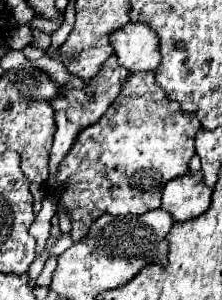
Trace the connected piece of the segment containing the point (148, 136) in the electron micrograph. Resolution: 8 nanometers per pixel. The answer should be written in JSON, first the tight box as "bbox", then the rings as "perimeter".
{"bbox":[53,72,201,242],"perimeter":[[[135,72],[129,76],[123,92],[107,108],[107,112],[91,126],[77,134],[75,144],[57,166],[57,178],[53,198],[57,212],[65,210],[73,224],[73,242],[87,236],[89,226],[103,214],[145,214],[161,206],[161,194],[169,180],[181,176],[189,168],[189,160],[195,154],[195,134],[201,128],[193,114],[181,112],[179,104],[163,94],[163,88],[153,80],[153,72]]]}

